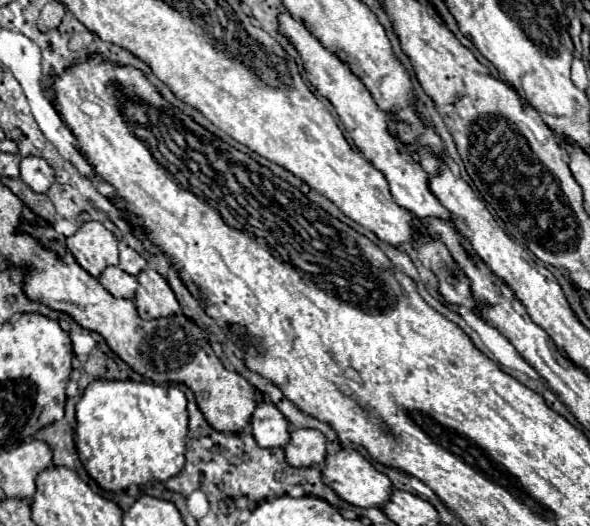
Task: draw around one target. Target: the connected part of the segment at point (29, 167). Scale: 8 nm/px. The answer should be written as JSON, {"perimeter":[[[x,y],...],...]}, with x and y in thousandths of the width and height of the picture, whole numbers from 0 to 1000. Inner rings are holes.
{"perimeter":[[[46,297],[36,300],[36,342],[56,361],[56,365],[80,365],[90,346],[90,323],[80,316],[73,300]]]}

